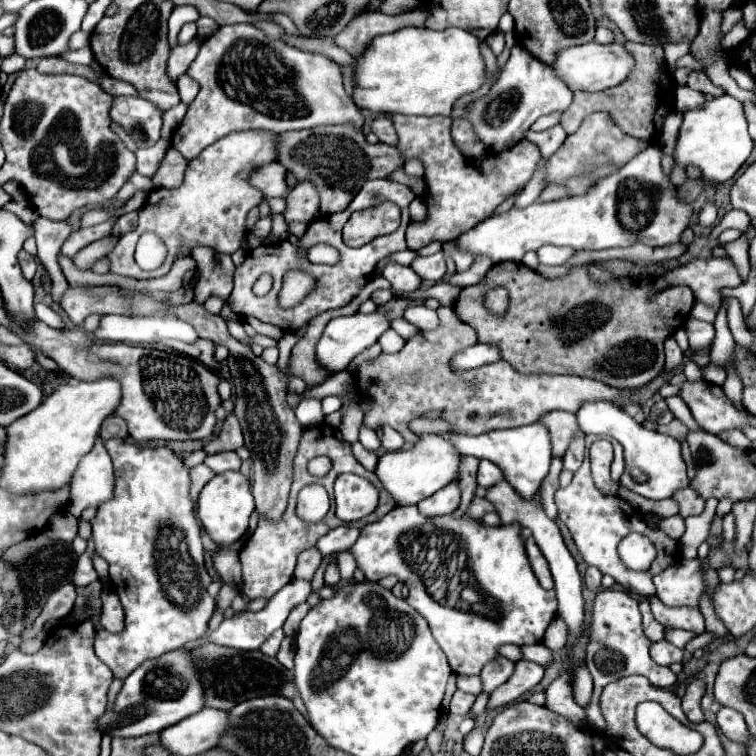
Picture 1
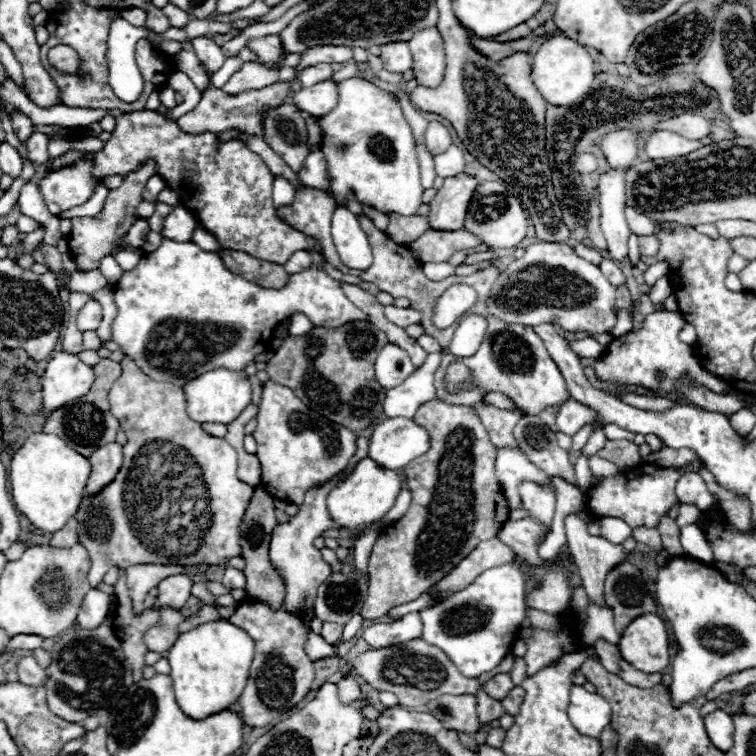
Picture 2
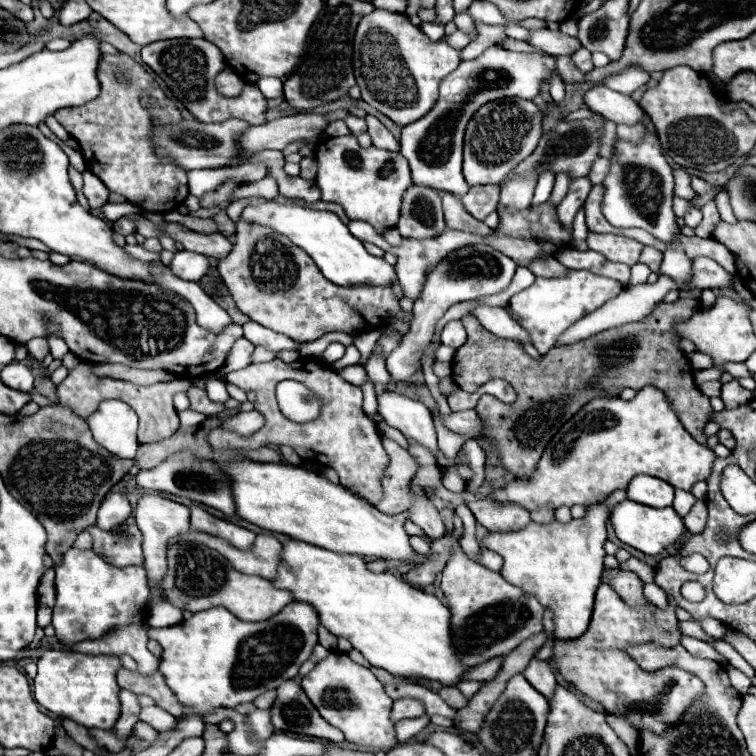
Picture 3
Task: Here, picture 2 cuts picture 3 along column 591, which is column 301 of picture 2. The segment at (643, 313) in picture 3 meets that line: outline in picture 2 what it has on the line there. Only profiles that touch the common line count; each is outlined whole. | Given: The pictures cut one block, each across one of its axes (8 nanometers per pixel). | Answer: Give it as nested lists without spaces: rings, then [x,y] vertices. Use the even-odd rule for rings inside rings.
[[[294,314],[290,318],[290,326],[288,326],[288,334],[290,336],[304,336],[314,328],[314,324],[304,316],[304,314]]]

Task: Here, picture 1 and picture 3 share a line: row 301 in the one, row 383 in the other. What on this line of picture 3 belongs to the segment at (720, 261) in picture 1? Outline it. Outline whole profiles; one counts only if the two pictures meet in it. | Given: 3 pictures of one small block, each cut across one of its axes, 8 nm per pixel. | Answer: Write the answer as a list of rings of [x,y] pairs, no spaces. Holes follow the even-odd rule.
[[[719,380],[702,382],[702,384],[698,384],[698,388],[700,388],[700,392],[702,392],[702,394],[706,394],[708,398],[720,397]]]

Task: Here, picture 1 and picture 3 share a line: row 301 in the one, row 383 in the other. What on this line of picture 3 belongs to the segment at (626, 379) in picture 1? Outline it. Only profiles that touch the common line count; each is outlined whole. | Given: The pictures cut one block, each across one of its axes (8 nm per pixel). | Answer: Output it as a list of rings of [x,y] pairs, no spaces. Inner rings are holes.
[[[680,298],[672,304],[660,302],[644,322],[604,330],[584,342],[552,348],[540,362],[530,358],[518,342],[496,338],[492,332],[484,330],[476,318],[464,316],[462,324],[466,326],[468,340],[456,350],[452,370],[464,392],[476,392],[492,378],[508,380],[514,390],[518,384],[516,402],[500,404],[500,400],[480,400],[476,406],[476,412],[484,420],[486,440],[494,446],[500,464],[506,470],[512,470],[516,478],[528,478],[528,474],[536,470],[552,436],[586,402],[600,398],[602,394],[618,396],[624,388],[640,390],[652,384],[664,390],[684,428],[700,444],[706,444],[702,428],[708,422],[712,408],[708,396],[700,394],[694,384],[694,370],[680,348],[682,338],[676,334],[676,324],[692,318],[694,308],[698,308],[696,300]]]

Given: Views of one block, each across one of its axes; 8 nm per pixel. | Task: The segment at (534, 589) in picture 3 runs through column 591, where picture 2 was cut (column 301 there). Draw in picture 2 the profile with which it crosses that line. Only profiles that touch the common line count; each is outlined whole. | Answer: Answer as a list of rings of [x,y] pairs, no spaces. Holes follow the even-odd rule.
[[[338,478],[330,480],[328,484],[324,484],[320,488],[308,490],[298,514],[284,524],[276,524],[272,530],[268,558],[272,562],[272,568],[278,572],[278,576],[284,582],[284,590],[286,590],[284,610],[290,610],[292,614],[302,616],[302,614],[308,614],[310,610],[314,610],[318,586],[324,584],[326,578],[332,574],[330,566],[322,560],[320,550],[314,546],[314,538],[318,538],[328,528],[340,528],[340,524],[332,520],[328,506],[326,506],[326,498],[328,498],[330,490],[336,486],[336,482],[338,482]]]

